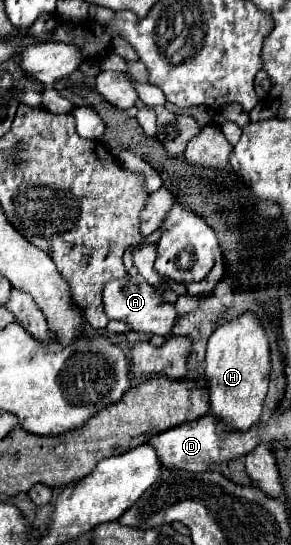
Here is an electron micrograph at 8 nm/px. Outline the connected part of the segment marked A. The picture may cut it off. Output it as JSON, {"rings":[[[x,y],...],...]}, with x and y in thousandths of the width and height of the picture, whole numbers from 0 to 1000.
{"rings":[[[433,505],[419,512],[385,512],[351,530],[357,571],[371,585],[426,589],[460,611],[481,615],[577,615],[605,593],[605,567],[584,556],[557,556],[557,541],[529,534],[481,505]]]}

